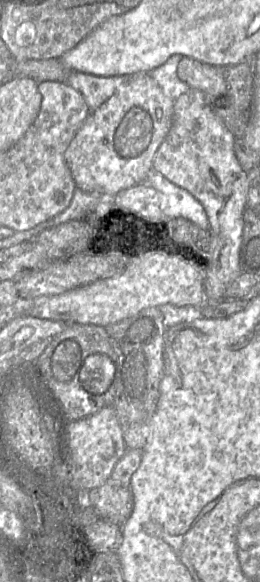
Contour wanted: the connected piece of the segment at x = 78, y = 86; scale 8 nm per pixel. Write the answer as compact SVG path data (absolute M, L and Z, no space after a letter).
M72 72L66 78L66 83L83 95L91 113L107 101L121 84L127 82L128 77L130 76L102 77Z

